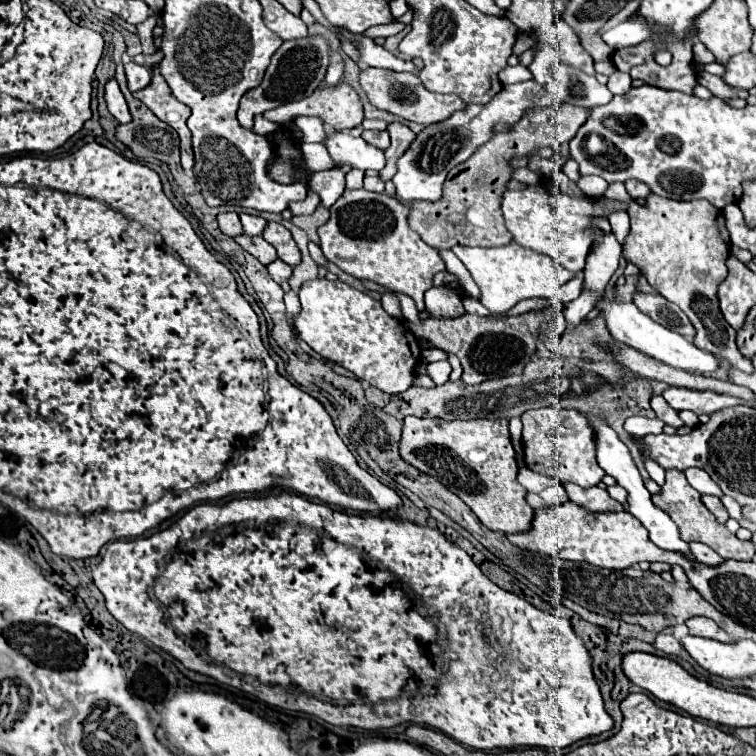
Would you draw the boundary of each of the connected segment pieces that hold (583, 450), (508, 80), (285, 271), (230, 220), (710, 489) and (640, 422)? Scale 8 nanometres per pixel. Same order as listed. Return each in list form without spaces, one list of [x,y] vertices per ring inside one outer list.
[[[542,407],[526,411],[520,419],[524,425],[522,431],[524,457],[526,465],[532,471],[556,477],[562,483],[572,481],[580,487],[594,487],[602,481],[606,473],[596,461],[596,431],[586,419],[586,415],[582,415],[576,409]]]
[[[507,65],[499,74],[500,82],[505,85],[510,85],[518,82],[524,82],[526,79],[532,79],[530,71],[522,65],[509,66]]]
[[[276,259],[276,261],[272,261],[272,263],[268,265],[268,273],[272,275],[272,279],[274,279],[276,283],[284,283],[284,281],[290,279],[290,275],[292,275],[292,267],[286,265],[284,261]]]
[[[230,211],[230,213],[220,213],[218,215],[218,225],[220,225],[220,231],[228,237],[236,237],[242,233],[242,225],[240,225],[240,219],[238,219],[238,213]]]
[[[686,469],[686,479],[698,493],[710,493],[710,495],[722,497],[720,487],[710,479],[710,475],[706,471],[702,471],[702,469]]]
[[[630,417],[626,423],[624,423],[624,429],[636,437],[636,439],[642,439],[644,435],[648,433],[662,433],[664,422],[660,419],[644,419],[644,417]]]

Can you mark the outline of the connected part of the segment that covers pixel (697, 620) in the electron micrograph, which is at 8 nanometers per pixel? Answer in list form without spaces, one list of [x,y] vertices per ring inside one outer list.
[[[694,617],[686,621],[686,627],[690,631],[690,635],[698,635],[698,637],[708,637],[708,639],[716,639],[722,643],[736,643],[726,631],[722,631],[716,623],[712,623],[706,617]]]

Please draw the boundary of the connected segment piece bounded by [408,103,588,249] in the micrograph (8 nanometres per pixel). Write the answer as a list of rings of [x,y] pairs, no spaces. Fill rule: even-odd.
[[[570,103],[552,105],[546,109],[528,111],[512,131],[494,135],[488,143],[484,143],[468,161],[460,163],[450,171],[446,179],[444,197],[438,203],[412,203],[410,207],[410,225],[414,231],[434,249],[452,249],[454,245],[474,245],[474,247],[502,247],[512,241],[510,231],[504,225],[502,209],[500,209],[500,193],[506,191],[506,183],[510,181],[512,167],[510,159],[528,155],[540,147],[558,149],[558,145],[570,141],[576,131],[586,121],[588,109],[574,107]],[[530,113],[546,113],[546,117],[536,117]],[[458,217],[464,217],[464,225],[454,223]]]

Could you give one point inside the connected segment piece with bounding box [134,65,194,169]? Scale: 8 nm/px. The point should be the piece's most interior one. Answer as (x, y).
(158, 98)

